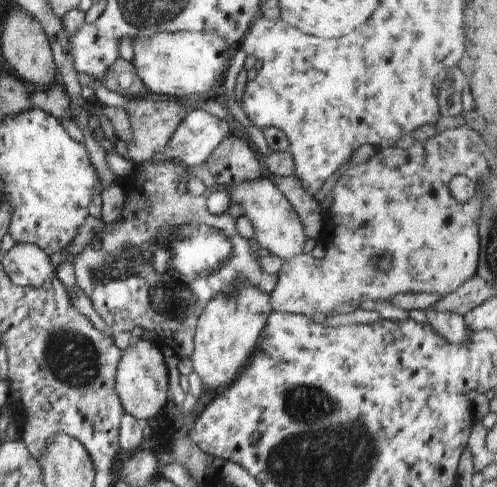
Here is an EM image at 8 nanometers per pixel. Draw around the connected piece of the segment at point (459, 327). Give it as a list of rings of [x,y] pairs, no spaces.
[[[434,308],[426,309],[425,313],[427,323],[436,334],[451,343],[466,342],[468,328],[460,313],[439,311]]]

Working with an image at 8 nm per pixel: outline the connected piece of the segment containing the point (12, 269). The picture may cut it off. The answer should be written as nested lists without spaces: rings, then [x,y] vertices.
[[[16,243],[2,258],[1,265],[10,280],[18,286],[39,287],[55,276],[50,257],[32,243]]]

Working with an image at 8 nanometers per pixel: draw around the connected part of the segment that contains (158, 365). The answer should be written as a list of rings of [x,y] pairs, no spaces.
[[[140,339],[122,352],[115,376],[115,389],[124,412],[137,420],[154,418],[170,399],[169,372],[157,341]]]

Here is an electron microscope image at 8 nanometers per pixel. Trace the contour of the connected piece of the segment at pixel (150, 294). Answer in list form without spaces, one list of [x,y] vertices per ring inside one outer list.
[[[152,94],[128,98],[123,108],[129,116],[132,140],[127,142],[125,158],[135,166],[134,175],[139,190],[128,190],[120,216],[114,222],[105,223],[103,233],[94,236],[93,241],[74,257],[72,263],[75,284],[90,298],[94,310],[112,328],[114,335],[122,331],[131,332],[140,326],[144,330],[156,332],[159,343],[170,346],[180,359],[190,357],[193,353],[197,320],[214,296],[230,294],[242,285],[254,285],[270,293],[278,282],[278,275],[269,275],[260,268],[260,262],[254,258],[248,240],[236,231],[236,219],[228,211],[212,215],[206,206],[206,196],[195,197],[189,193],[189,179],[196,177],[192,167],[163,162],[158,158],[178,125],[193,110],[191,106],[194,101]]]

